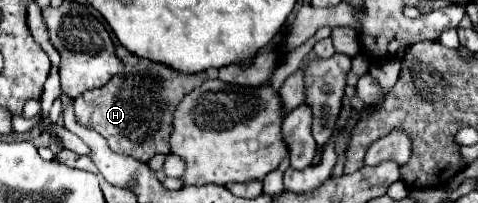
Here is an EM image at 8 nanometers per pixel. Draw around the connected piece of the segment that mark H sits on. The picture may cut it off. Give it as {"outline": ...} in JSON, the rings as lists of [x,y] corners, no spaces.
{"outline":[[[121,45],[115,47],[115,55],[125,65],[125,73],[113,77],[103,87],[79,95],[75,99],[75,119],[79,119],[83,127],[101,133],[107,139],[113,153],[129,155],[143,163],[147,163],[157,153],[167,155],[173,111],[177,109],[177,105],[187,93],[203,85],[207,75],[177,73],[165,65],[153,63],[149,59],[141,59],[129,53],[127,49],[123,49]]]}

